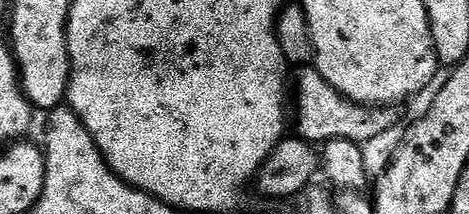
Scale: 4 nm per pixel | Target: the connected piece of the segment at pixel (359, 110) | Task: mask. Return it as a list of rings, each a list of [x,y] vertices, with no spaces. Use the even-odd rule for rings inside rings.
[[[306,65],[298,75],[298,131],[297,138],[307,143],[322,145],[329,139],[350,139],[359,145],[366,145],[369,139],[378,139],[398,123],[399,108],[394,105],[371,105],[354,103],[342,95],[318,72],[317,67]]]

